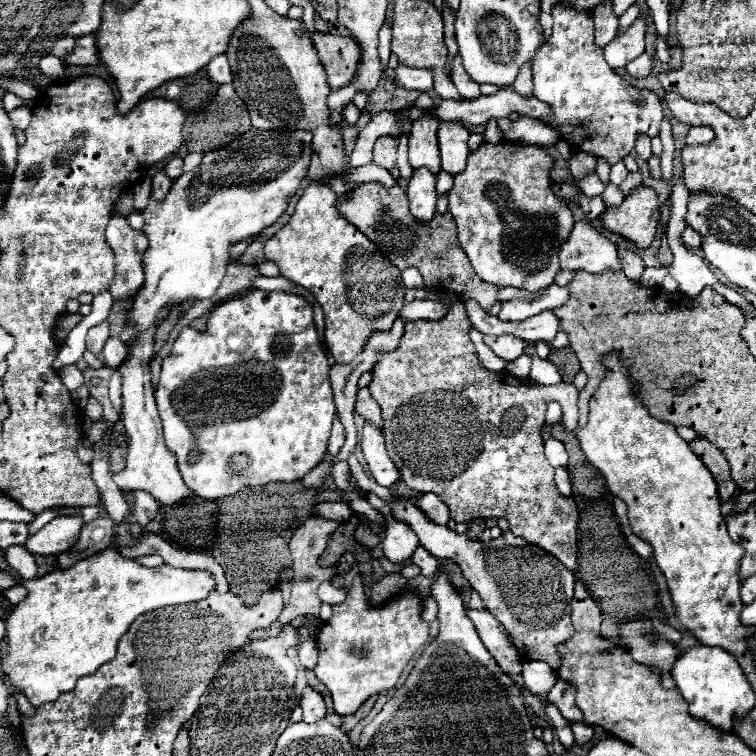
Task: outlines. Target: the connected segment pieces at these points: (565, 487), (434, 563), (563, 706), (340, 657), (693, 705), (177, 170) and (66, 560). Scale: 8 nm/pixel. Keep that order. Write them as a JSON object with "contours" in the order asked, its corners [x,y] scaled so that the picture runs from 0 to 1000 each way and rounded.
{"contours":[[[[737,619],[734,622],[734,640],[745,656],[757,655],[755,632],[753,632],[750,619]]],[[[557,720],[549,725],[549,730],[544,733],[544,743],[552,746],[557,751],[557,759],[562,759],[565,765],[573,762],[573,757],[581,751],[581,741],[573,738]]],[[[737,899],[737,905],[729,910],[726,915],[726,926],[739,937],[739,942],[753,952],[753,955],[766,955],[771,952],[771,942],[766,939],[766,934],[761,931],[761,921],[763,921],[763,910],[755,902],[747,899]]],[[[470,762],[459,791],[440,802],[440,815],[419,836],[422,873],[414,889],[438,915],[448,947],[467,944],[488,921],[525,905],[533,884],[567,844],[567,825],[557,810],[560,791],[544,778],[530,780],[507,799],[488,799],[480,762]]],[[[914,854],[901,862],[888,884],[888,894],[901,913],[901,921],[911,929],[911,944],[919,950],[930,950],[943,960],[956,960],[956,966],[967,966],[970,947],[985,947],[996,931],[999,918],[975,873],[959,862],[956,857],[938,854]]],[[[231,206],[229,212],[224,212],[224,214],[221,214],[221,220],[217,221],[217,225],[221,228],[221,233],[224,233],[226,238],[237,235],[237,233],[242,230],[242,209]]],[[[128,685],[112,693],[102,720],[94,728],[75,735],[75,749],[91,751],[115,735],[134,730],[139,722],[147,720],[147,706],[149,706],[149,690],[144,685]]]]}

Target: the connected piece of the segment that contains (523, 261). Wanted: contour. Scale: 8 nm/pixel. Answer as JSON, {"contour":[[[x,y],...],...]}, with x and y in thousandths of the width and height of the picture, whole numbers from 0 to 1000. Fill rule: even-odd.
{"contour":[[[663,185],[657,190],[639,188],[620,204],[618,222],[602,233],[594,259],[594,280],[604,294],[607,323],[636,370],[657,376],[660,381],[681,378],[702,386],[731,376],[734,362],[739,360],[739,323],[750,317],[761,288],[753,278],[753,270],[731,254],[729,222],[731,209],[718,196]]]}

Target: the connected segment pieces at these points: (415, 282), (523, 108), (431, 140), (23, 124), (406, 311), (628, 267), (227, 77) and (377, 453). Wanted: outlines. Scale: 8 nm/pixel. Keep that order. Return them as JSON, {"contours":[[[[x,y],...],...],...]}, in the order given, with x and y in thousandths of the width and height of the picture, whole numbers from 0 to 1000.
{"contours":[[[[538,354],[538,357],[530,360],[530,365],[533,365],[533,376],[536,376],[538,381],[562,378],[562,376],[560,376],[560,368],[557,368],[557,362],[554,362],[552,354]]],[[[665,116],[655,127],[634,127],[631,132],[583,132],[583,138],[570,148],[581,159],[642,164],[649,156],[671,156],[681,148],[716,159],[729,151],[729,140],[718,138],[708,127],[692,130],[679,116]]],[[[560,146],[560,153],[549,159],[546,172],[541,177],[541,217],[546,222],[562,220],[573,230],[583,225],[581,193],[575,185],[578,169],[581,169],[581,159],[575,159],[567,146]]],[[[25,140],[25,143],[20,143],[20,146],[12,148],[12,156],[15,156],[15,161],[17,161],[20,169],[33,172],[38,167],[38,161],[41,161],[41,143]]],[[[549,397],[544,402],[536,402],[528,413],[528,421],[536,426],[546,423],[586,423],[591,415],[594,405],[586,399],[573,399],[573,397]]],[[[824,325],[819,328],[819,333],[821,333],[821,339],[824,339],[824,362],[829,362],[835,370],[845,370],[848,360],[851,360],[851,354],[853,354],[851,344],[848,344],[845,339],[840,339],[837,333],[827,331]]],[[[292,71],[287,77],[282,77],[274,87],[274,95],[276,95],[276,103],[287,111],[300,111],[308,106],[306,101],[306,90],[303,90],[303,82],[300,82],[300,74]]],[[[493,561],[480,563],[480,577],[478,577],[478,595],[483,603],[483,611],[488,616],[491,630],[496,632],[499,640],[504,643],[517,643],[528,632],[528,622],[517,611],[509,595],[509,582],[501,566]]]]}

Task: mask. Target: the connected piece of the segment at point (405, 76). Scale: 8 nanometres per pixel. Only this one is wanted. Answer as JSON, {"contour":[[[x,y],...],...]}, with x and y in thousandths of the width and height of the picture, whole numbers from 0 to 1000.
{"contour":[[[528,87],[525,93],[525,111],[538,116],[538,119],[554,119],[554,122],[567,122],[573,119],[573,95],[560,90],[541,90],[541,87]]]}

